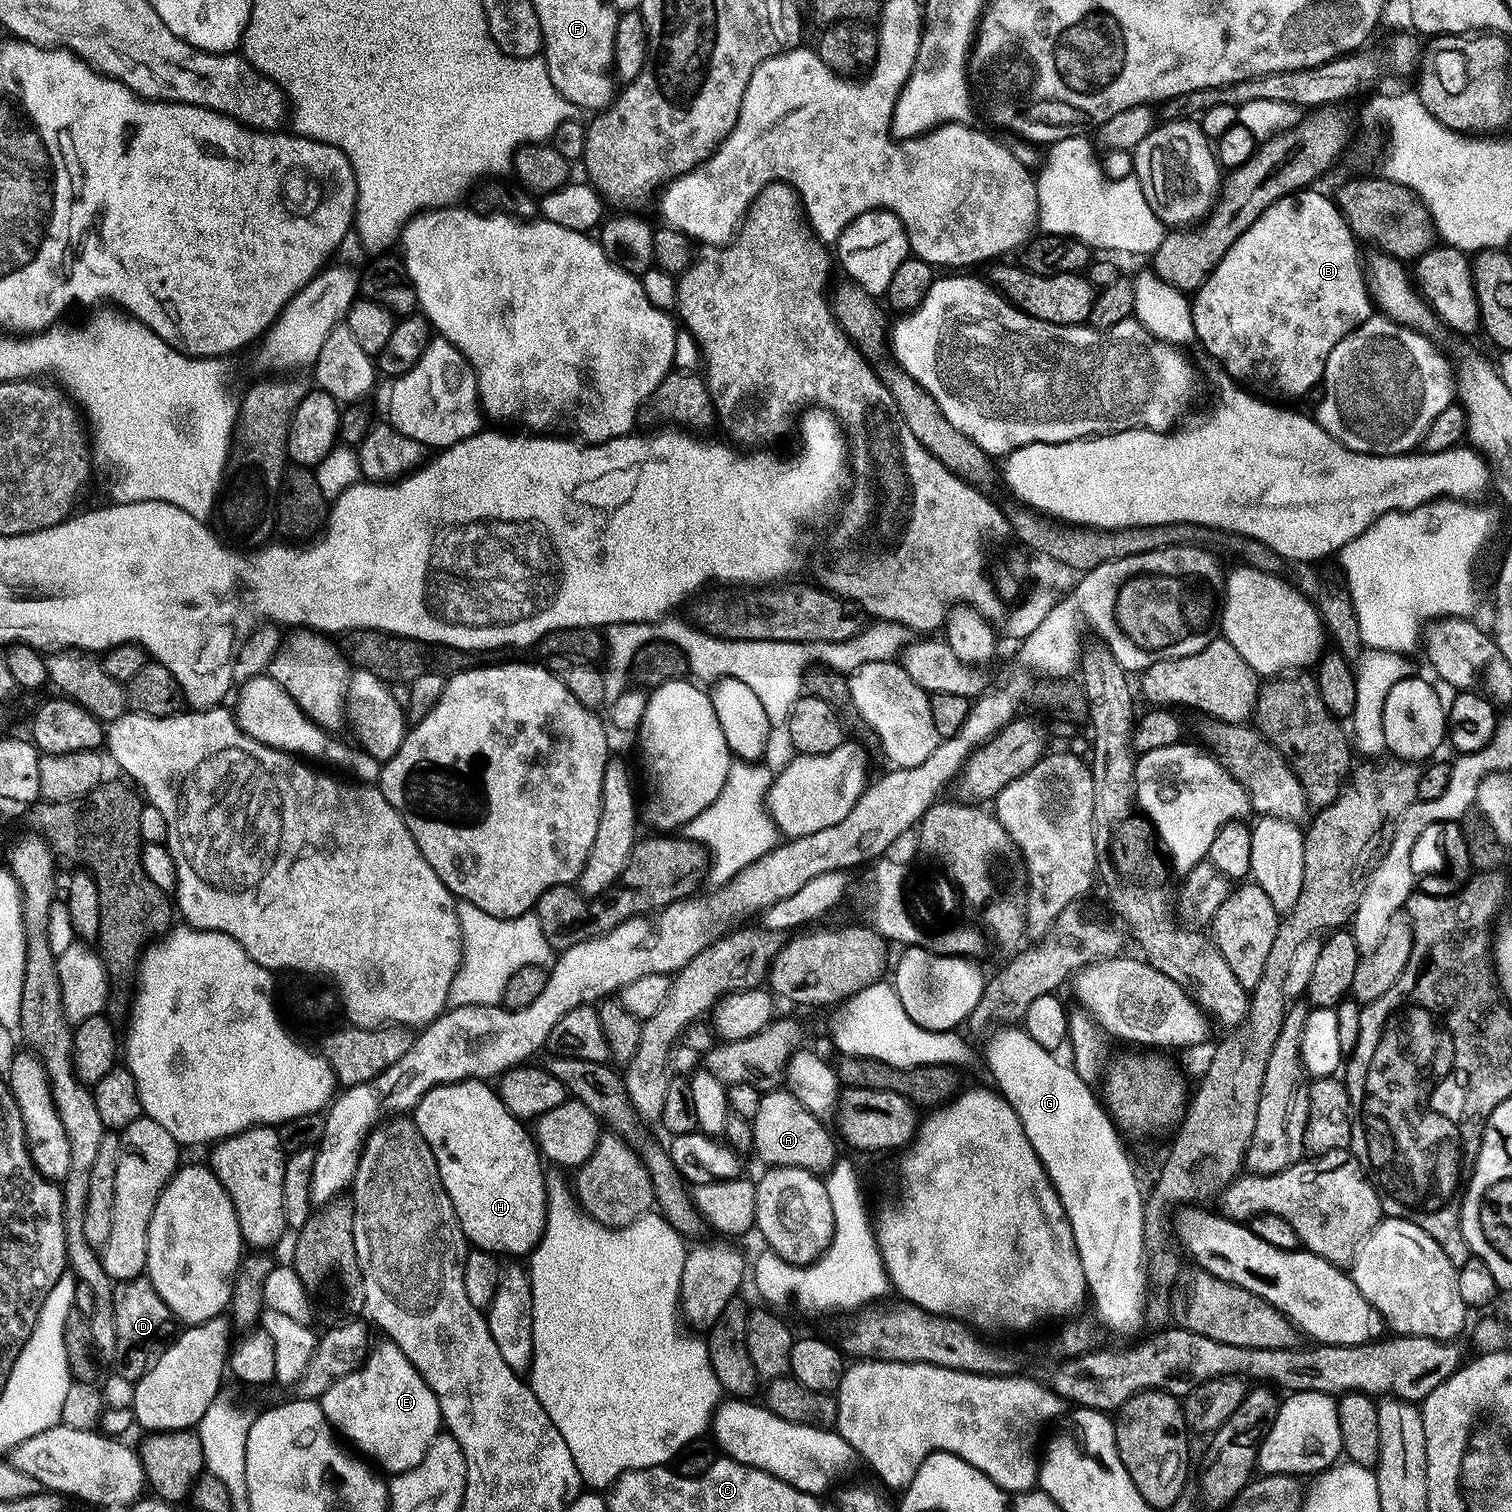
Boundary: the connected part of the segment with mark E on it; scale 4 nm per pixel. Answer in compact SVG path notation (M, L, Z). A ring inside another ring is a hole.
M383 1343L377 1348L375 1345L369 1351L367 1359L360 1368L333 1380L331 1386L319 1398L318 1403L322 1414L328 1419L328 1423L341 1437L344 1435L353 1444L351 1447L357 1453L365 1452L365 1454L360 1454L367 1457L373 1465L376 1463L377 1469L385 1468L385 1470L380 1469L385 1473L399 1474L406 1470L414 1470L414 1466L418 1466L418 1462L422 1462L422 1458L426 1458L434 1438L441 1435L442 1421L438 1398L434 1394L434 1390L430 1390L430 1386L422 1378L422 1374L406 1358L406 1354L402 1354L402 1350L398 1350L396 1344Z

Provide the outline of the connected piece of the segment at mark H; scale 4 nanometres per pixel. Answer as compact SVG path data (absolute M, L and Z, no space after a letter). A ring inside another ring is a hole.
M468 1079L438 1086L428 1091L421 1098L418 1105L413 1109L412 1119L418 1126L419 1132L426 1138L426 1142L438 1162L439 1176L442 1178L444 1189L450 1194L451 1204L454 1206L455 1214L459 1220L459 1225L462 1226L465 1239L479 1251L493 1253L500 1258L503 1258L503 1256L512 1256L508 1258L520 1258L516 1256L527 1257L532 1249L536 1247L536 1243L542 1238L544 1227L546 1226L548 1186L546 1183L546 1171L544 1172L543 1168L545 1165L542 1163L540 1149L536 1146L533 1133L529 1129L528 1132L524 1129L527 1128L525 1121L520 1120L514 1114L510 1114L510 1110L506 1110L506 1106L502 1103L499 1093L489 1086L490 1084L483 1079Z

